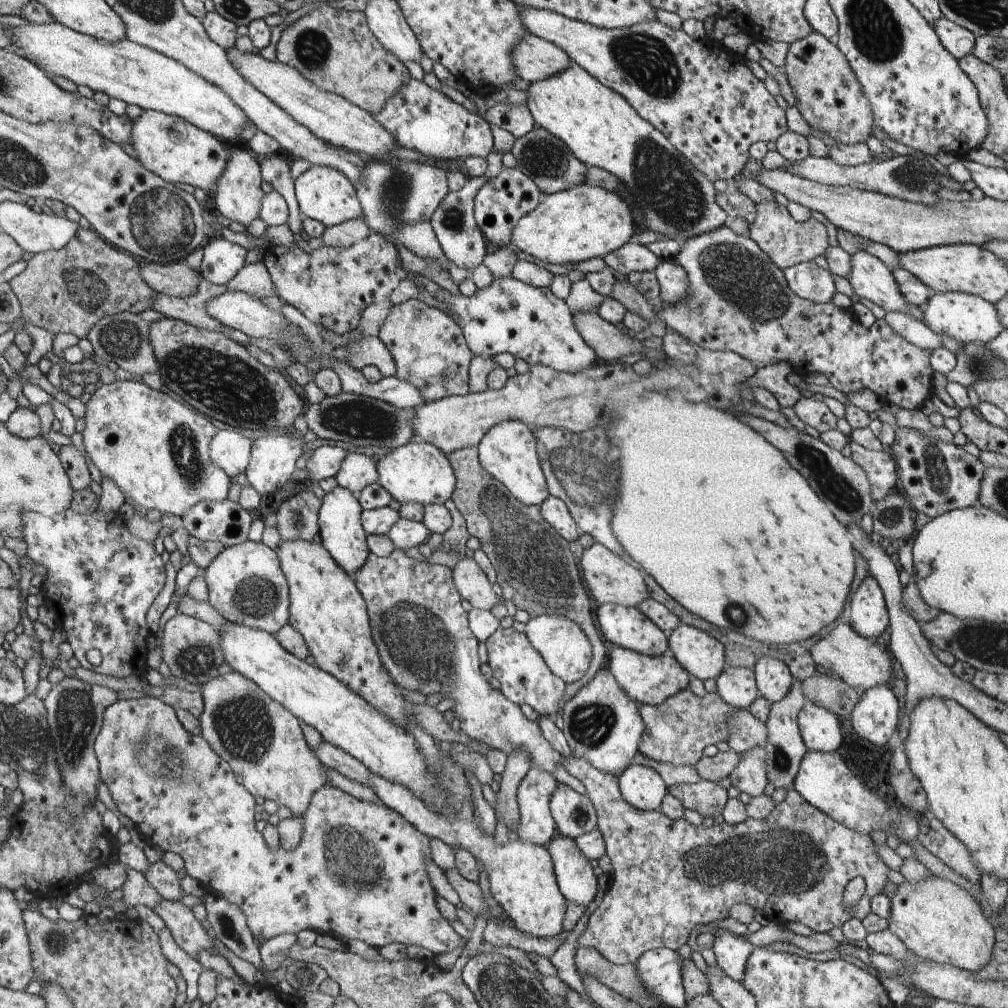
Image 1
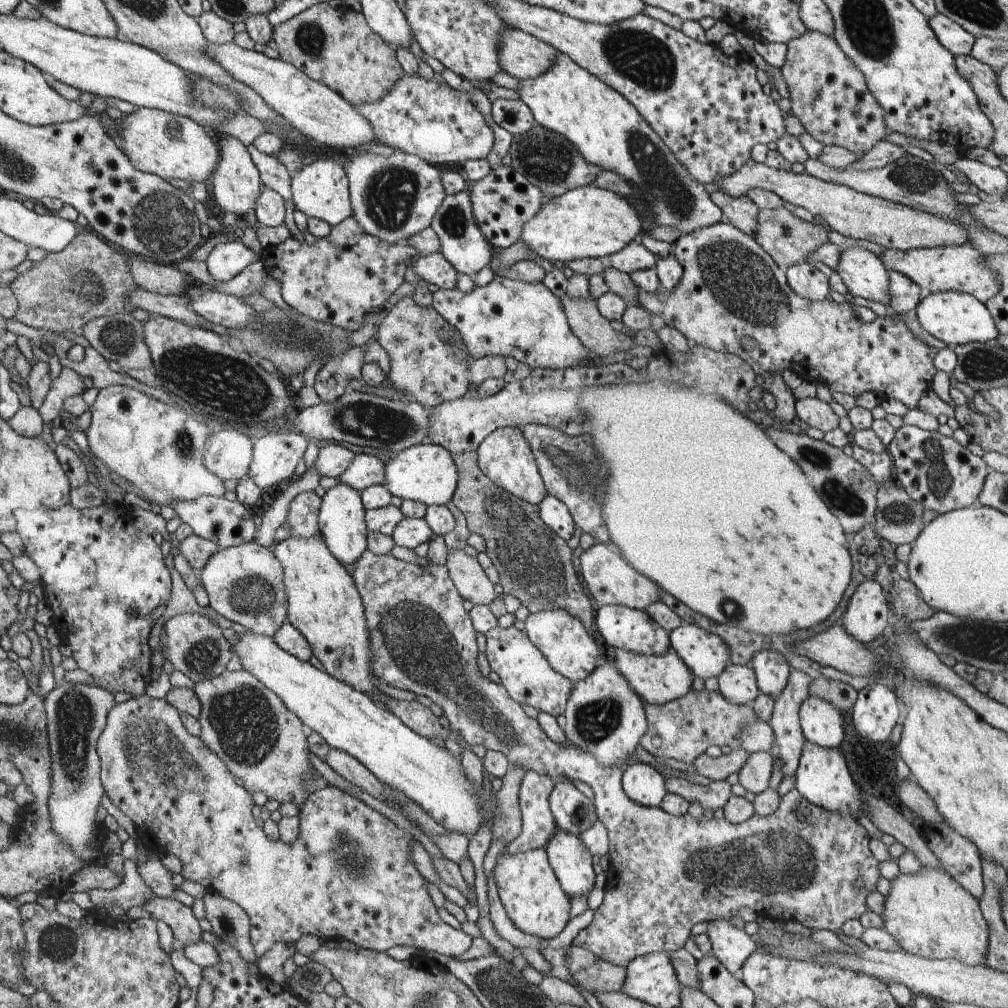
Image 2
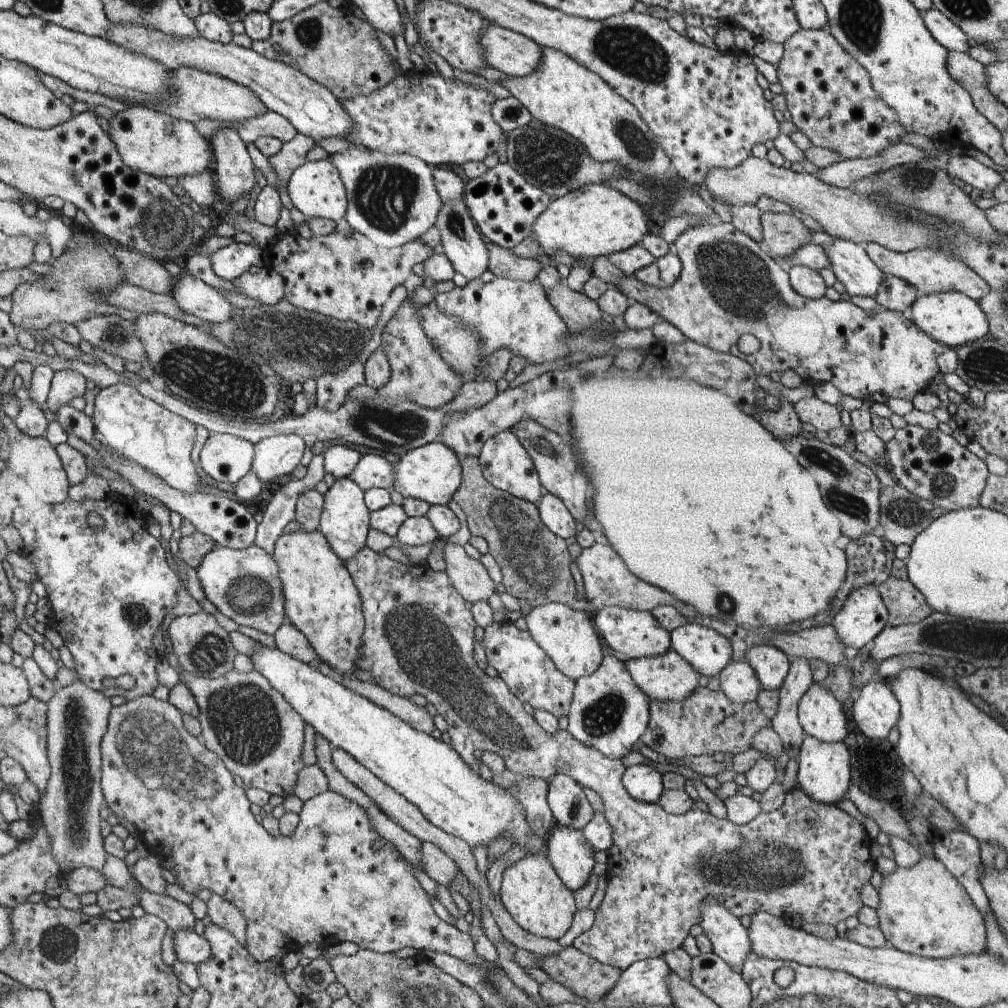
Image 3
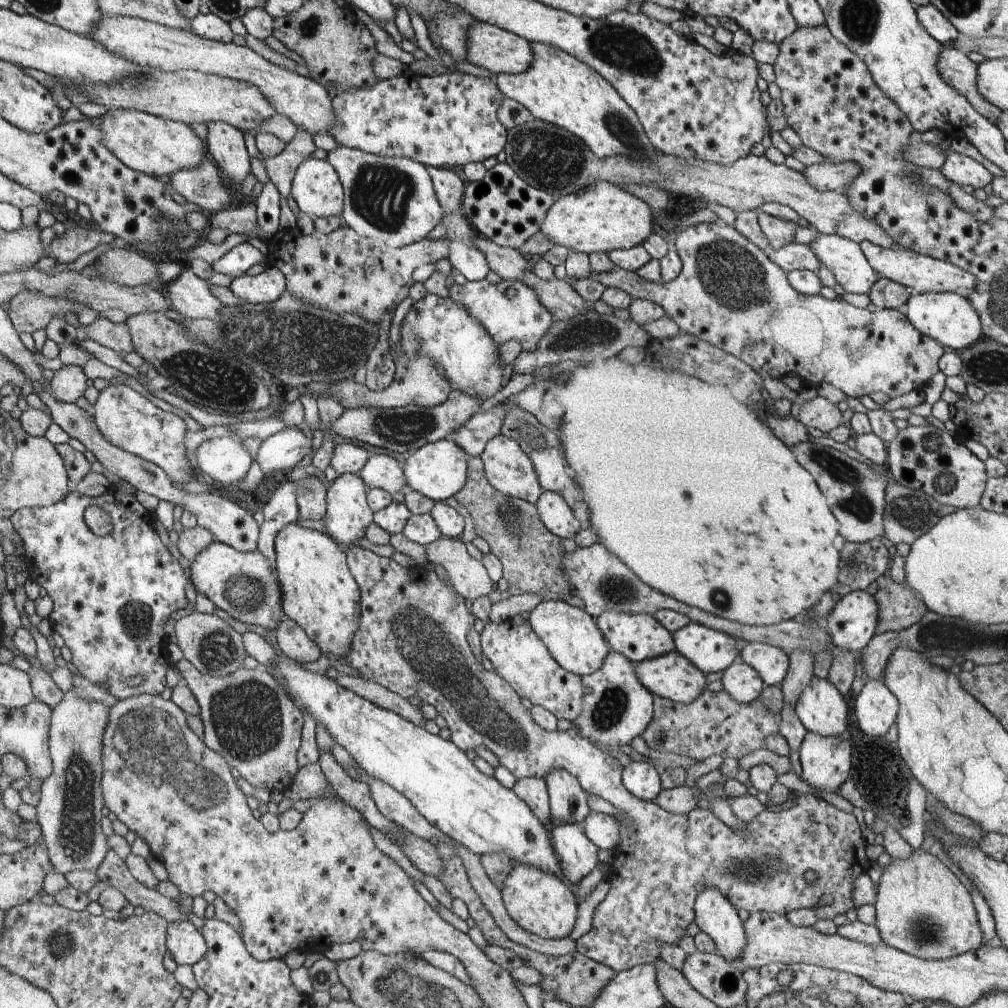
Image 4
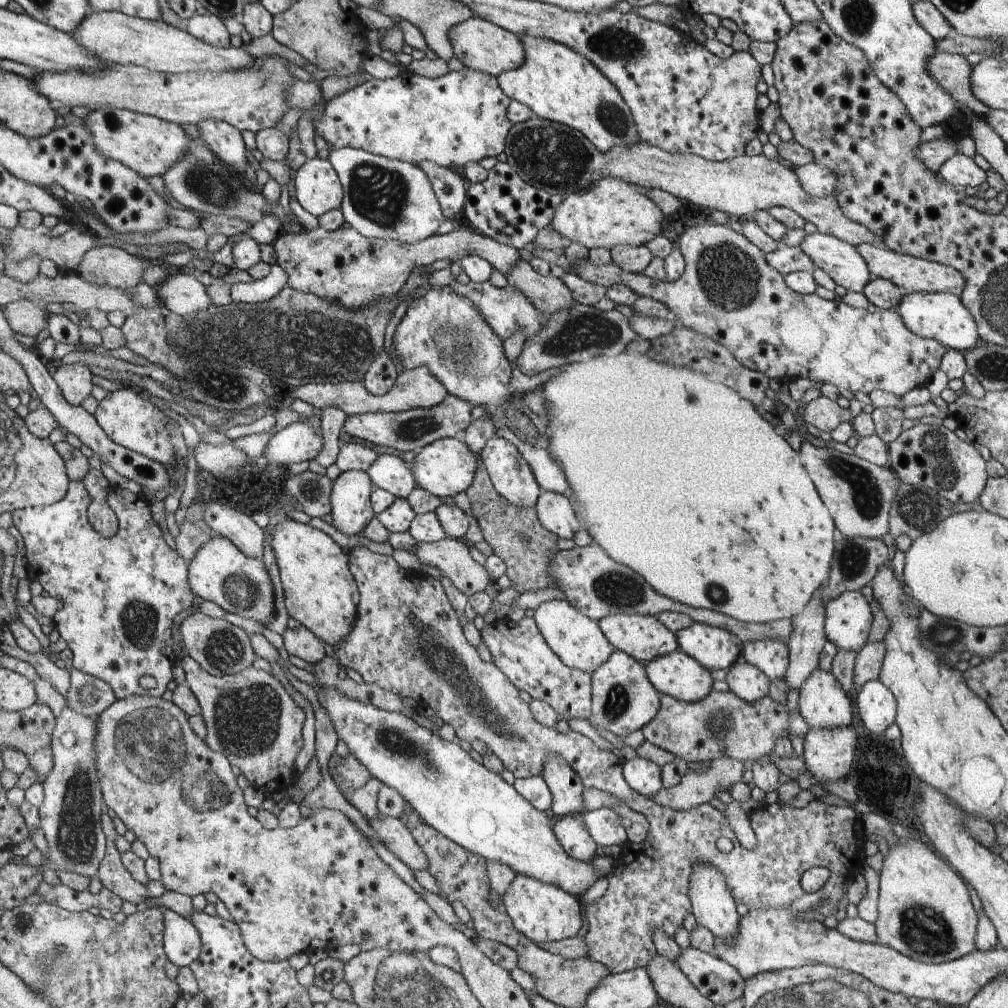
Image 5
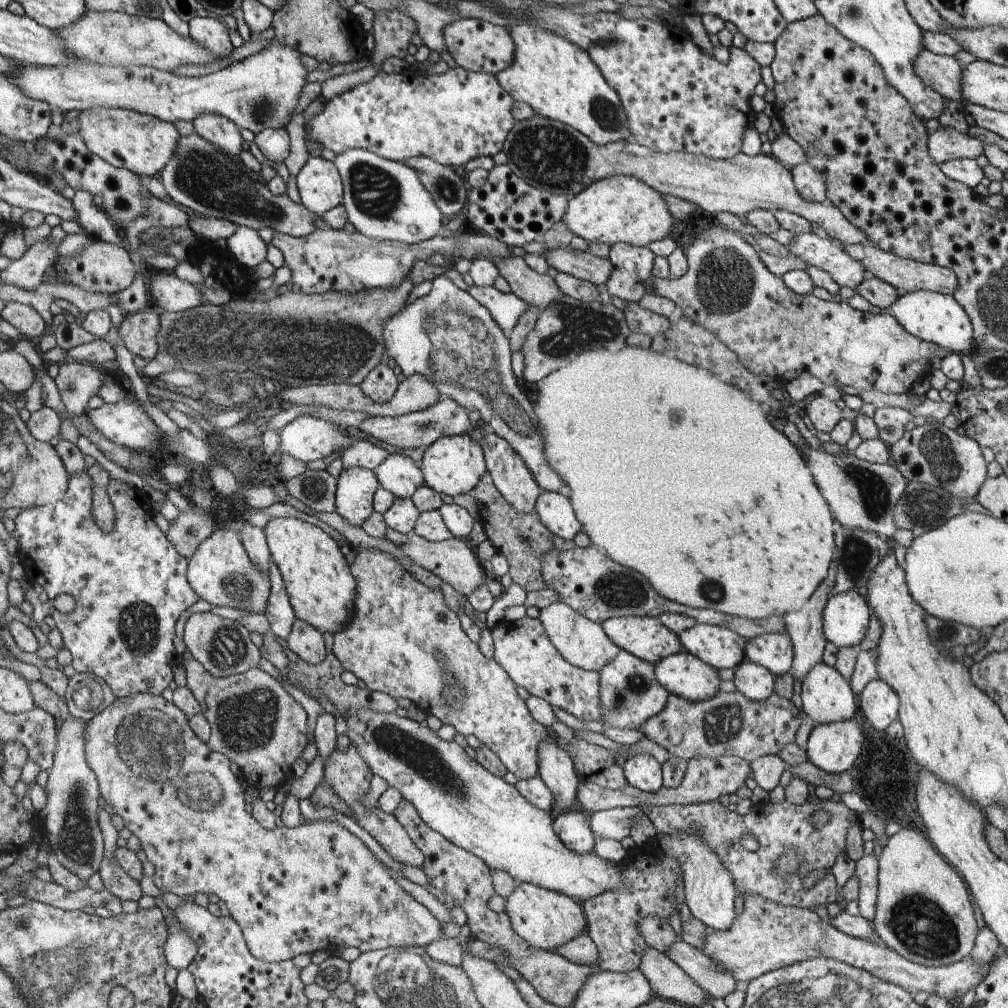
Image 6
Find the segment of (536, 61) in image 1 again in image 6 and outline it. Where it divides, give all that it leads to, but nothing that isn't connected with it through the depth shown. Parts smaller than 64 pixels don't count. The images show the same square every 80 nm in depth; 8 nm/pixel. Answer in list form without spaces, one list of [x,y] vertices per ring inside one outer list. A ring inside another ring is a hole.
[[[466,18],[444,28],[446,49],[457,67],[485,74],[499,75],[515,63],[516,44],[509,28],[491,24],[483,19]]]

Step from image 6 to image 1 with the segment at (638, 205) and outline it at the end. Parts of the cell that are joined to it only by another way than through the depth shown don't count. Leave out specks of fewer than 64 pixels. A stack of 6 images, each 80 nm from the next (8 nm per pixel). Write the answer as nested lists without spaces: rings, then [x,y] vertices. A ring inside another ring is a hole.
[[[576,185],[571,189],[547,195],[544,202],[513,228],[511,242],[522,252],[552,264],[582,262],[588,258],[606,256],[633,240],[634,220],[620,195],[599,186]]]

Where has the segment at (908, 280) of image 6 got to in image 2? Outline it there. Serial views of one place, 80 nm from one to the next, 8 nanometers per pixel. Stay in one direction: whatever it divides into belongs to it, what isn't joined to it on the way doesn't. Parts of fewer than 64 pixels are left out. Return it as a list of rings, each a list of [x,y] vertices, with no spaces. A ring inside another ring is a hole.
[[[970,241],[960,246],[931,249],[907,251],[885,249],[878,258],[884,263],[888,272],[896,271],[916,283],[920,287],[922,297],[930,293],[960,291],[971,294],[980,302],[985,303],[1001,289],[1001,281],[993,271],[983,265],[984,256],[972,246]]]

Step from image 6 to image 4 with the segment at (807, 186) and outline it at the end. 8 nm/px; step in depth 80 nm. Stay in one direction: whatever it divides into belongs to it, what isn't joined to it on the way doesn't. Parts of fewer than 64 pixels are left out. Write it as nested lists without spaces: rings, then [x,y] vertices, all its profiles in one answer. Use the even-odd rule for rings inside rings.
[[[848,161],[845,163],[820,163],[807,166],[802,174],[806,180],[820,192],[844,191],[859,174],[859,164]]]

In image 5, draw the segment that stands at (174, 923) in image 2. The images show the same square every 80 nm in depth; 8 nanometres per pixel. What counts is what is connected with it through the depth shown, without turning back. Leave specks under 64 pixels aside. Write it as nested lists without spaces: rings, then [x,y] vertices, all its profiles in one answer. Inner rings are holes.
[[[101,814],[101,828],[105,835],[105,856],[100,862],[97,878],[105,889],[122,901],[139,905],[150,898],[144,885],[139,884],[122,865],[121,854],[116,849],[117,833],[112,814]]]

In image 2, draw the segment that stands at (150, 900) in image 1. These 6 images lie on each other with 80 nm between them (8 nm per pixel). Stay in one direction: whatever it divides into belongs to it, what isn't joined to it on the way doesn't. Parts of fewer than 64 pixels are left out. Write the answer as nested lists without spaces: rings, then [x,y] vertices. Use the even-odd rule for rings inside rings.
[[[125,859],[123,864],[123,881],[112,890],[96,889],[88,891],[94,908],[107,907],[108,910],[119,906],[128,910],[132,906],[143,904],[154,895],[151,888],[139,875],[137,864],[130,859]]]

